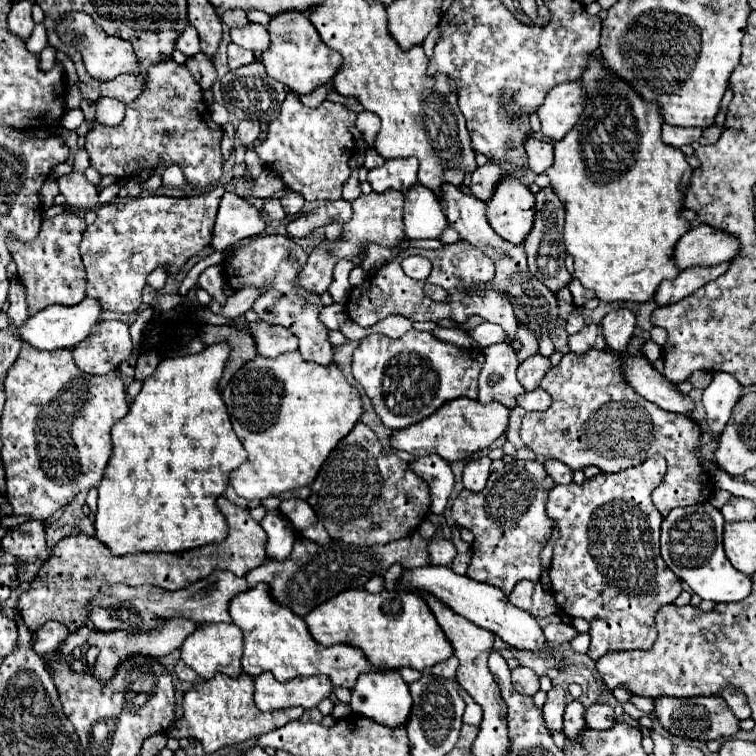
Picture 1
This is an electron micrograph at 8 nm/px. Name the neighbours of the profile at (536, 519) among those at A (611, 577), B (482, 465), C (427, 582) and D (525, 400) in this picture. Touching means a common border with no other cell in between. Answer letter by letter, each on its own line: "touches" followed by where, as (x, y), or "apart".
A: touches (545, 506)
B: touches (484, 485)
C: touches (489, 583)
D: apart

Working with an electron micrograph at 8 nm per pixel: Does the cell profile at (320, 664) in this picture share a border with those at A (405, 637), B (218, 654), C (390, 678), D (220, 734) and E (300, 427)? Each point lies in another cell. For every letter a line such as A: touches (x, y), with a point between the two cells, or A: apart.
A: touches (338, 643)
B: touches (242, 643)
C: touches (359, 674)
D: touches (248, 674)
E: apart

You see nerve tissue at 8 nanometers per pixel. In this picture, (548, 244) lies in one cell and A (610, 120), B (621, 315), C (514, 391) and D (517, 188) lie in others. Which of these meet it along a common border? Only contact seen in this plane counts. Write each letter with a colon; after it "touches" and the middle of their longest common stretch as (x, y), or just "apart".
A: touches (563, 216)
B: apart
C: apart
D: touches (532, 221)

